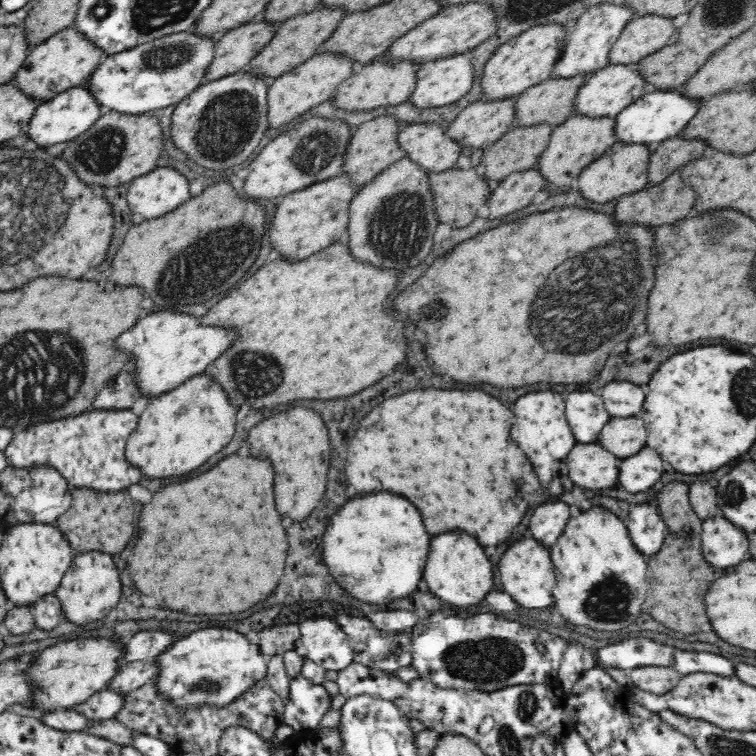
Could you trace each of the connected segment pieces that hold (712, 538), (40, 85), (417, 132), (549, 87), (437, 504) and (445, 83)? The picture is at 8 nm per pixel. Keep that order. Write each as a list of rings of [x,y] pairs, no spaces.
[[[722,516],[704,520],[700,536],[704,558],[714,568],[736,566],[748,556],[748,536]]]
[[[75,26],[65,28],[44,43],[30,50],[24,64],[16,74],[15,82],[29,96],[40,101],[50,100],[65,90],[86,84],[88,76],[100,66],[104,51],[84,36]]]
[[[436,122],[403,126],[399,142],[407,156],[430,173],[452,168],[460,158],[462,148],[460,142],[450,138],[446,128]]]
[[[589,74],[552,78],[527,88],[515,102],[516,125],[532,126],[546,122],[557,126],[576,114],[575,98]]]
[[[428,388],[428,390],[410,390],[404,392],[400,396],[388,398],[384,400],[380,406],[376,406],[370,414],[366,414],[360,422],[360,430],[366,430],[368,434],[356,434],[354,440],[348,446],[348,460],[346,460],[346,478],[348,482],[356,488],[358,494],[364,492],[374,492],[374,490],[388,490],[388,492],[396,492],[406,496],[408,500],[412,500],[414,506],[418,506],[418,510],[422,512],[424,518],[424,526],[428,530],[428,534],[440,534],[440,532],[448,532],[448,530],[466,530],[468,534],[472,534],[482,546],[496,546],[502,540],[506,540],[514,528],[520,524],[520,520],[524,518],[530,502],[536,498],[536,492],[540,490],[540,480],[534,474],[532,464],[528,464],[526,454],[516,446],[516,442],[510,438],[510,428],[512,422],[516,422],[514,414],[510,412],[510,408],[506,408],[498,398],[482,392],[482,390],[436,390],[436,388]]]
[[[467,52],[424,62],[418,70],[416,88],[408,99],[420,108],[429,109],[459,101],[478,80],[471,60],[472,56]]]

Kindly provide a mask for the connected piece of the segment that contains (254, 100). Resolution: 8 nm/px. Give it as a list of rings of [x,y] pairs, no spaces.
[[[248,68],[204,82],[175,106],[171,117],[174,145],[208,170],[224,170],[242,164],[258,148],[270,127],[267,117],[269,84],[268,78],[252,75]]]

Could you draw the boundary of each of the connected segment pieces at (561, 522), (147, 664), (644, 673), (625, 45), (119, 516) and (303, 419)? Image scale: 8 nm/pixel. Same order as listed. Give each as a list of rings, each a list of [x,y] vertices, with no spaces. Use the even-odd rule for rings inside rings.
[[[564,502],[542,504],[530,516],[530,532],[544,546],[552,546],[558,540],[558,536],[564,532],[568,518],[570,514]]]
[[[157,658],[122,662],[118,674],[111,680],[109,686],[127,694],[152,681],[158,673]]]
[[[644,666],[627,669],[631,685],[654,694],[666,694],[672,690],[681,676],[673,668],[664,666]]]
[[[660,15],[636,16],[620,34],[609,52],[610,64],[636,65],[639,60],[662,49],[675,34],[672,19]]]
[[[74,487],[71,490],[72,507],[56,518],[55,526],[60,528],[62,535],[70,541],[75,553],[99,551],[114,554],[116,550],[122,552],[130,538],[134,536],[134,500],[130,498],[128,490],[117,492],[103,492],[86,488]],[[114,520],[124,520],[122,526],[112,526]]]
[[[292,408],[268,420],[262,420],[248,434],[252,456],[268,458],[274,466],[274,496],[282,516],[304,518],[320,502],[330,468],[328,430],[318,414],[308,408]]]

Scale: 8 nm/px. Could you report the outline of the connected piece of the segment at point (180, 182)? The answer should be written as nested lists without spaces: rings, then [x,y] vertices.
[[[156,168],[130,182],[128,204],[144,218],[158,218],[190,200],[190,182],[174,168]]]

